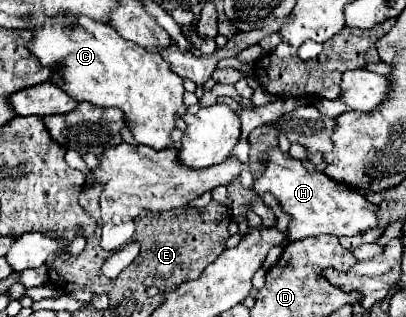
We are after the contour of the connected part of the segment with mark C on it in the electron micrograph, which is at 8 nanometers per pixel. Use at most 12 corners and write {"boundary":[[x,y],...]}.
{"boundary":[[55,16],[27,48],[73,100],[171,144],[183,80],[109,24]]}

